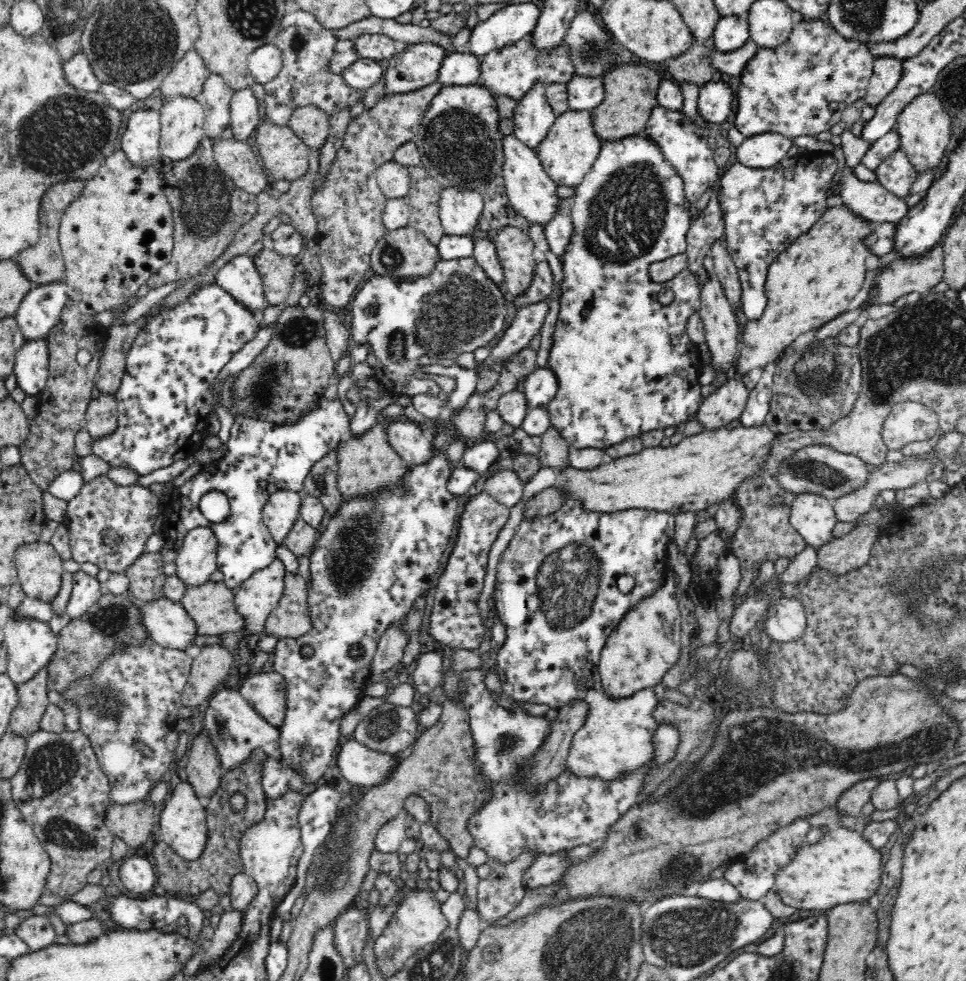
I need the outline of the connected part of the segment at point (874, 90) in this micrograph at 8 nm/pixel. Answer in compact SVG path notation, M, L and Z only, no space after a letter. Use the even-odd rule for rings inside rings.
M890 55L876 57L872 70L864 100L875 107L894 90L901 75L901 60Z

